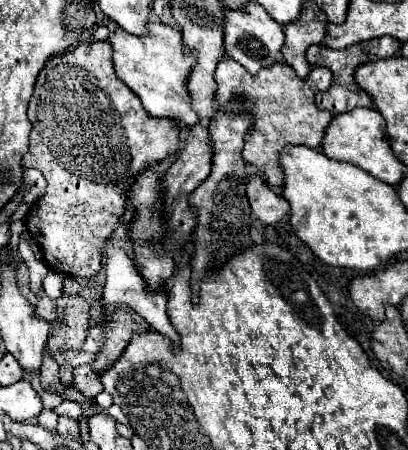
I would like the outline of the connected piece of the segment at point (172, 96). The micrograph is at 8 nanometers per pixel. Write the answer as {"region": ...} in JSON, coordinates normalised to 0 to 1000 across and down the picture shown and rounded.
{"region":[[[363,49],[363,76],[353,80],[324,80],[304,67],[294,67],[294,58],[284,62],[284,71],[265,84],[265,93],[275,98],[275,138],[279,138],[279,160],[284,169],[348,222],[348,236],[358,244],[363,258],[373,262],[422,262],[431,258],[431,240],[436,240],[436,258],[431,267],[446,271],[446,276],[461,276],[461,280],[475,280],[485,271],[485,258],[480,249],[466,240],[466,213],[461,213],[461,200],[456,191],[456,178],[461,178],[461,164],[480,138],[480,120],[475,116],[461,118],[461,124],[451,120],[451,107],[446,107],[446,76],[397,49]]]}

